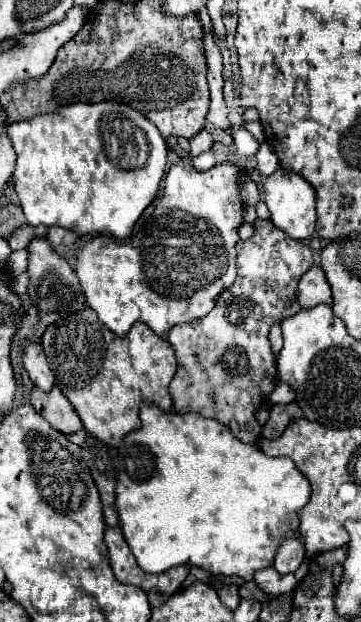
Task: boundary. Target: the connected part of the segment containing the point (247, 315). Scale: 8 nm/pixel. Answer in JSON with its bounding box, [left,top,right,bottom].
[168,220,312,444]

